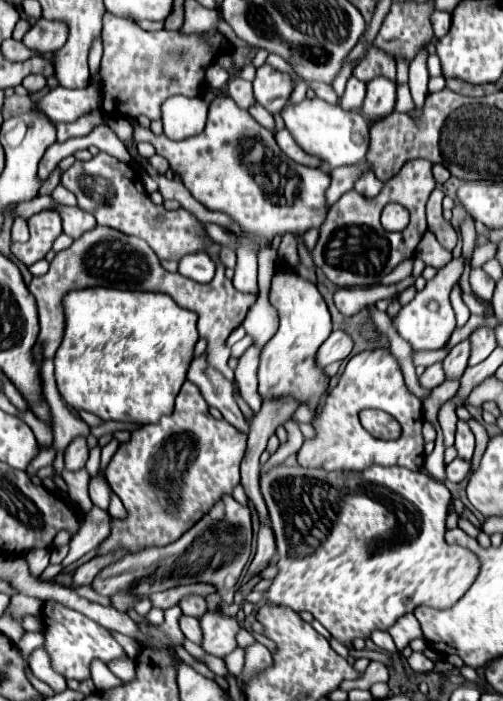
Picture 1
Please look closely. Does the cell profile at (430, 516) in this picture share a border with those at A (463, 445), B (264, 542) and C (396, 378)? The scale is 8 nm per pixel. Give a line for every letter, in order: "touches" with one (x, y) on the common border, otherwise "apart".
A: apart
B: touches (274, 538)
C: touches (356, 470)

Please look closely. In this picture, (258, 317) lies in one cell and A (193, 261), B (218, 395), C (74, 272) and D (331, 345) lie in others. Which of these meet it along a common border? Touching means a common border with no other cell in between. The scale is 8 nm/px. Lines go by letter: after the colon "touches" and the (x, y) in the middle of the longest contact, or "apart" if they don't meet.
A: apart
B: apart
C: touches (248, 310)
D: apart

